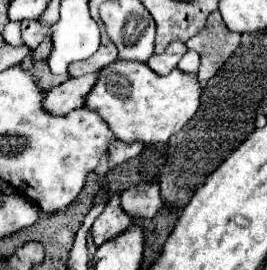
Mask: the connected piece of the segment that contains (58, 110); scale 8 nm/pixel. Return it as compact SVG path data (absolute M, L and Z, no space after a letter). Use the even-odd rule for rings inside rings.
M88 73L82 77L70 77L66 83L50 89L44 97L44 107L54 115L66 115L72 109L84 107L86 95L96 85L98 73Z

